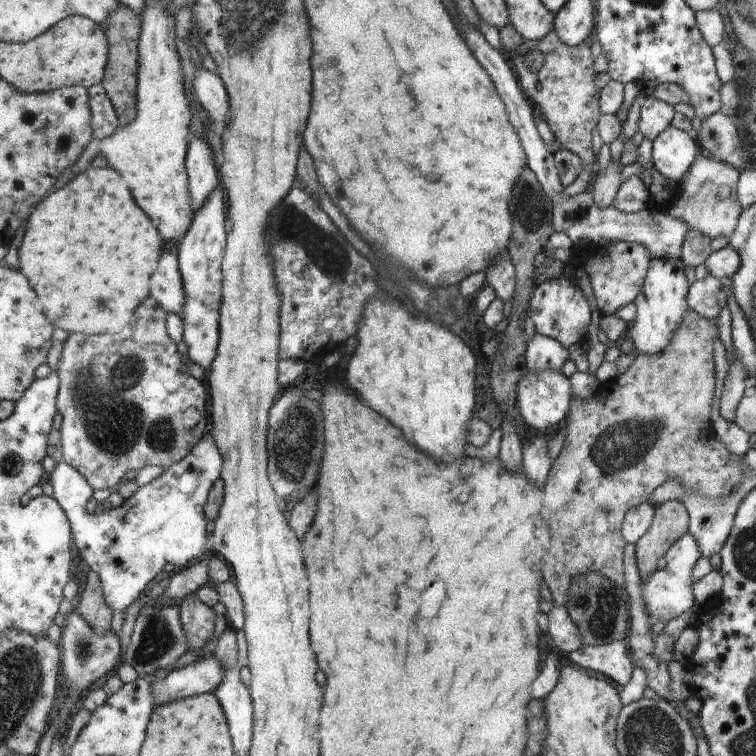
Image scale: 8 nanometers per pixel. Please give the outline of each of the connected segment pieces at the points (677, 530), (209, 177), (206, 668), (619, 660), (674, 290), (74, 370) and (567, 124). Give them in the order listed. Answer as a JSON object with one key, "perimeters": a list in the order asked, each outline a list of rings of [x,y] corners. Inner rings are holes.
{"perimeters":[[[[681,500],[666,501],[654,507],[653,523],[635,544],[635,559],[642,582],[654,576],[666,551],[689,530],[689,511]]],[[[194,138],[186,159],[189,188],[194,200],[193,214],[200,210],[200,206],[204,206],[208,196],[212,196],[214,188],[220,185],[218,163],[209,142],[202,138]]],[[[214,656],[189,659],[185,667],[174,669],[163,680],[151,678],[153,706],[186,699],[189,697],[214,693],[224,680],[228,669]]],[[[626,641],[582,646],[567,657],[575,667],[609,676],[610,680],[614,680],[620,687],[630,682],[630,674],[635,671]]],[[[653,258],[648,278],[645,279],[644,290],[635,300],[637,314],[634,325],[629,330],[629,338],[632,338],[638,355],[660,356],[673,343],[687,315],[686,292],[689,292],[688,282],[684,276],[684,268],[680,268],[680,260]]],[[[150,296],[150,300],[146,300],[146,304],[142,304],[142,308],[138,308],[138,316],[134,318],[133,323],[120,334],[111,335],[108,333],[92,336],[72,333],[64,342],[64,350],[59,364],[62,386],[58,396],[58,406],[60,413],[63,415],[61,434],[63,437],[64,461],[74,466],[95,490],[106,490],[107,488],[113,491],[119,490],[123,485],[122,480],[126,478],[126,474],[130,470],[138,472],[138,470],[150,465],[164,468],[171,467],[185,459],[201,443],[200,438],[204,434],[204,428],[206,428],[207,420],[210,416],[206,408],[206,390],[202,388],[202,384],[198,382],[197,377],[194,377],[189,372],[189,369],[186,368],[186,364],[182,362],[184,358],[178,352],[177,342],[169,336],[168,326],[166,325],[167,320],[168,313],[158,304],[158,300],[154,300]]],[[[554,30],[542,40],[524,39],[509,59],[522,92],[529,98],[531,104],[538,108],[548,128],[552,130],[555,141],[560,144],[561,149],[578,154],[583,168],[597,160],[592,150],[591,136],[601,109],[598,108],[598,92],[594,88],[596,72],[592,70],[594,60],[590,56],[590,44],[594,44],[594,36],[589,36],[584,43],[570,46],[562,41]],[[530,50],[540,50],[544,54],[544,64],[540,70],[530,70],[524,64],[524,56]]]]}

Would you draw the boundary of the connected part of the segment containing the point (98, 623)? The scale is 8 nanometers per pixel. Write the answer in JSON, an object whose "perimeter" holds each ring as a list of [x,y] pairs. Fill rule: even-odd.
{"perimeter":[[[96,572],[90,574],[90,584],[76,612],[89,621],[96,633],[104,635],[112,629],[114,610],[105,600],[105,589],[101,577]]]}

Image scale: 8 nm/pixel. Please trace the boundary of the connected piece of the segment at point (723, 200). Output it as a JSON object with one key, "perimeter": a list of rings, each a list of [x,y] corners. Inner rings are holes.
{"perimeter":[[[700,152],[698,158],[694,161],[694,166],[689,168],[688,174],[684,176],[682,192],[665,211],[672,216],[672,218],[682,220],[688,230],[697,230],[709,236],[710,240],[722,236],[729,239],[736,228],[737,220],[742,210],[737,200],[737,182],[740,173],[741,171],[732,168],[730,164],[716,160]]]}

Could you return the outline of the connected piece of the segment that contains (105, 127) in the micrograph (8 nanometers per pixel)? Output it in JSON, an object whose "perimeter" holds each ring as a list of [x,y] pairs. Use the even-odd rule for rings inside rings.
{"perimeter":[[[103,83],[96,84],[89,91],[94,114],[95,138],[110,138],[118,132],[121,125],[117,108]]]}

